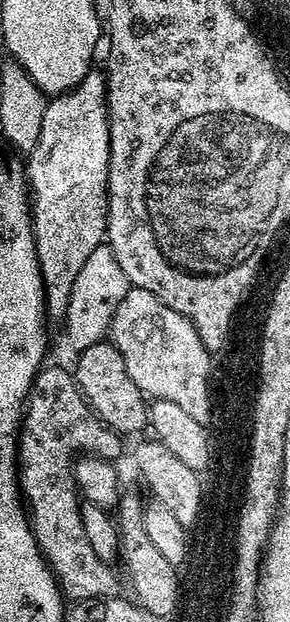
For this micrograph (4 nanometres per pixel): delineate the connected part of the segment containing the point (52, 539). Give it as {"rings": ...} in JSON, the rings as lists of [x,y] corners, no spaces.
{"rings":[[[53,363],[39,369],[26,399],[18,450],[20,489],[24,494],[24,505],[28,510],[34,538],[42,549],[47,565],[54,570],[63,594],[74,603],[91,597],[112,598],[116,593],[114,588],[118,585],[110,570],[113,568],[107,562],[94,565],[94,557],[90,557],[92,549],[86,549],[86,533],[78,533],[74,505],[66,501],[66,489],[58,489],[58,485],[54,485],[54,457],[67,457],[71,462],[75,460],[70,445],[74,445],[74,437],[82,437],[82,417],[78,417],[78,413],[82,413],[84,400],[70,369]]]}

